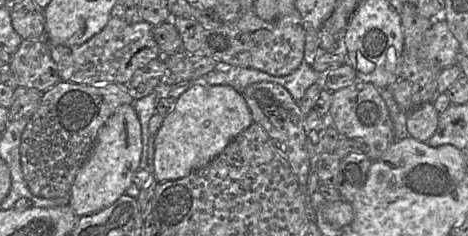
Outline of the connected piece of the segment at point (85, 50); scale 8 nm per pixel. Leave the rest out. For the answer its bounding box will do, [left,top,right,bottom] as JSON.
[49,16,161,85]

